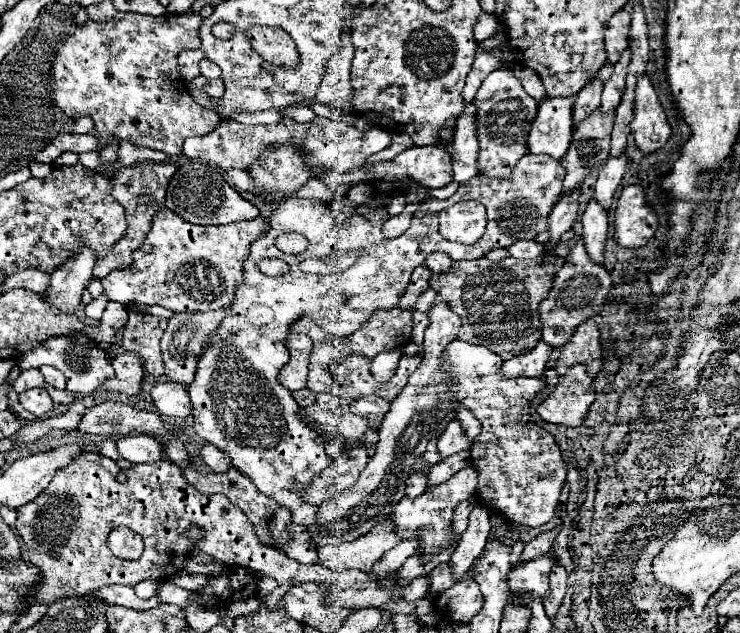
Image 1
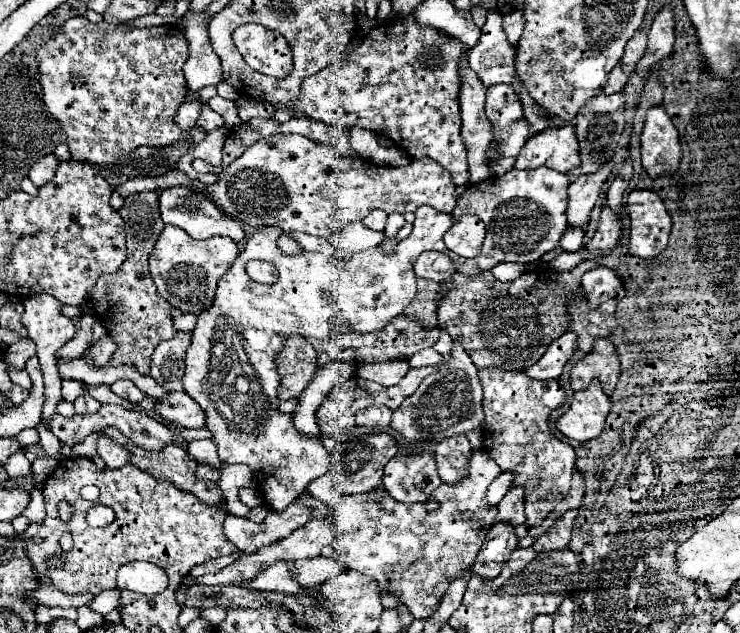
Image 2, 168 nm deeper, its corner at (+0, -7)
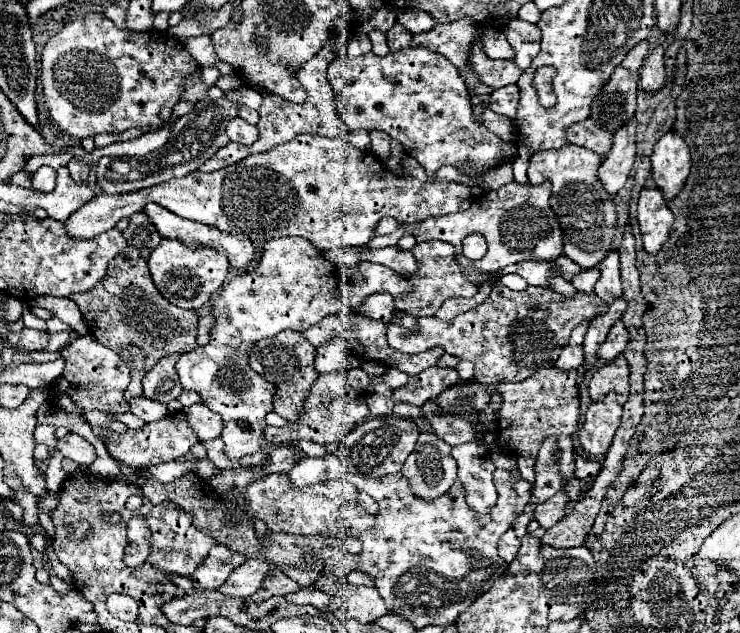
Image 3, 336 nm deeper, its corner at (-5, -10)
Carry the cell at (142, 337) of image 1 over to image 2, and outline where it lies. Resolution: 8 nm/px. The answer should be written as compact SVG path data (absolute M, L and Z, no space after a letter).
M139 193L139 195L131 195L129 199L125 199L119 215L123 217L123 223L125 223L127 257L121 263L121 269L117 269L115 273L109 273L109 275L101 275L97 279L97 285L87 293L87 303L89 303L91 311L93 311L93 317L99 317L103 321L107 333L115 339L115 345L117 345L115 353L109 359L109 365L111 367L131 365L141 375L147 375L149 373L149 363L151 363L153 349L161 341L171 339L177 333L177 329L173 327L173 311L171 311L171 305L157 295L157 289L153 285L153 279L149 275L149 265L147 265L147 259L149 259L149 255L151 255L153 247L155 247L155 241L157 241L161 229L165 227L163 221L161 221L159 209L157 209L157 197L159 197L159 193Z

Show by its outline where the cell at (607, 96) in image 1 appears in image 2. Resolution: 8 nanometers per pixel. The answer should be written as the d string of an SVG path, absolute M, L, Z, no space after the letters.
M667 5L657 13L649 29L649 45L645 57L641 57L641 61L637 63L637 71L647 69L653 63L667 57L671 53L673 43L675 43L675 19L673 19L673 9Z

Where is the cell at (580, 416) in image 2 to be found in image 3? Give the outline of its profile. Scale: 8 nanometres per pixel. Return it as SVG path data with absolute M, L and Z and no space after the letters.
M610 392L602 402L592 402L586 420L578 432L580 444L586 452L592 456L602 456L608 452L608 446L612 444L614 430L620 424L622 406L616 402L616 394Z

